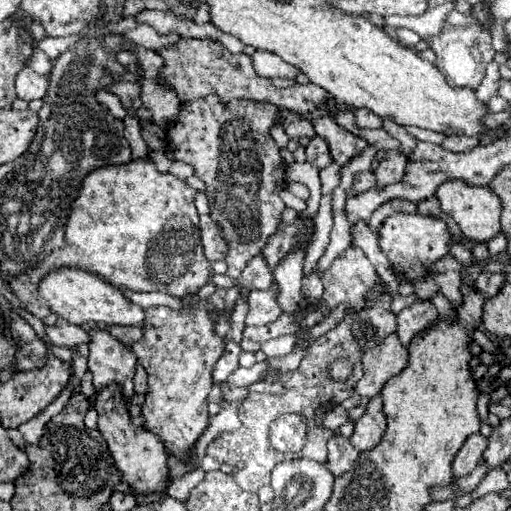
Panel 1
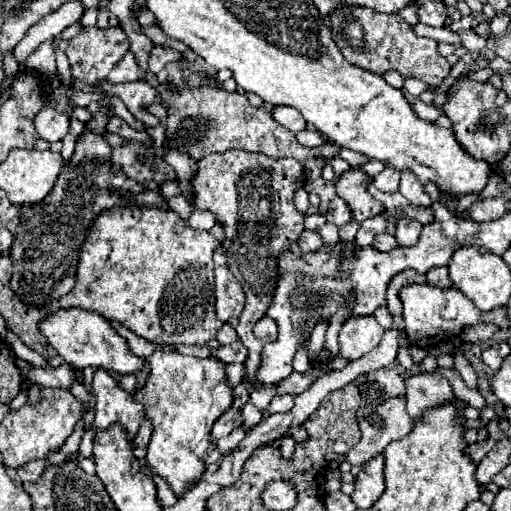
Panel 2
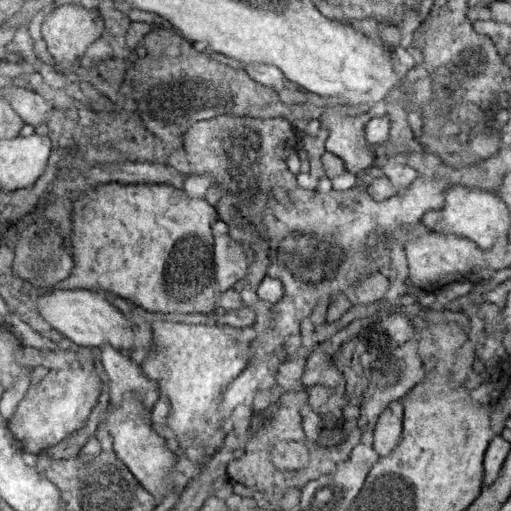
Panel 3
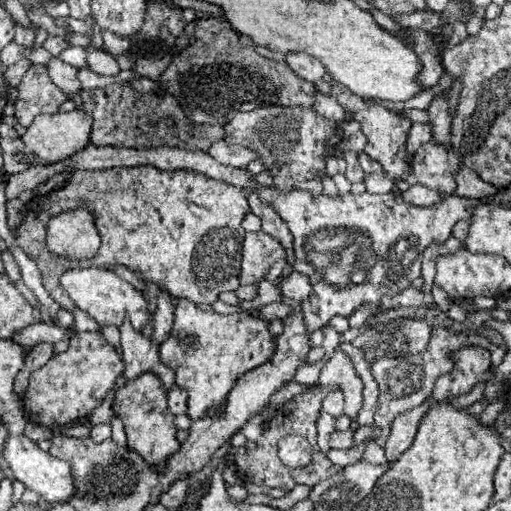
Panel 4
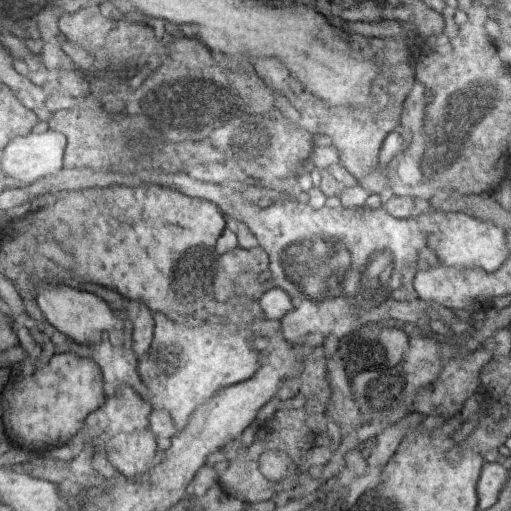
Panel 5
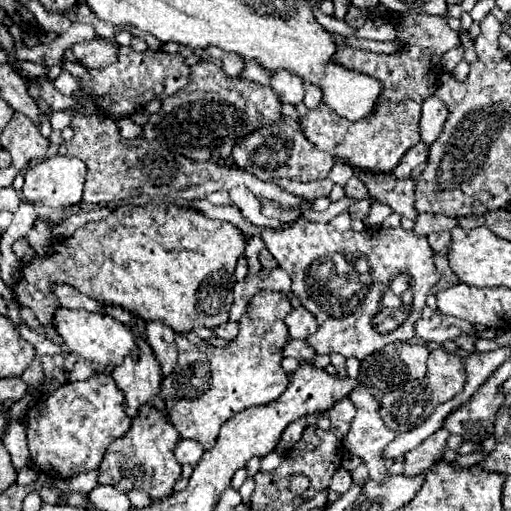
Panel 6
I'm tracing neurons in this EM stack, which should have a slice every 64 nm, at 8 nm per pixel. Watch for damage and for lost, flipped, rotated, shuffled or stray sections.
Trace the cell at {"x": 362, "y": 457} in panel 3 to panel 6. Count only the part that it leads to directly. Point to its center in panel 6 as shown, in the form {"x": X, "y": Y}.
{"x": 369, "y": 437}

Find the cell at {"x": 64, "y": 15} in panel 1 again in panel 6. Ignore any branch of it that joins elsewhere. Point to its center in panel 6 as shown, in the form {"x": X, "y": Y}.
{"x": 98, "y": 54}

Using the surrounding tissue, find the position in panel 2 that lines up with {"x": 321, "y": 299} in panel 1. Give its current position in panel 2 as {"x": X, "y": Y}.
{"x": 330, "y": 359}

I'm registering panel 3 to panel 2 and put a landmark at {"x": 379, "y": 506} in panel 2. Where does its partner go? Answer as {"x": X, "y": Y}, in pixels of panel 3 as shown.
{"x": 401, "y": 455}

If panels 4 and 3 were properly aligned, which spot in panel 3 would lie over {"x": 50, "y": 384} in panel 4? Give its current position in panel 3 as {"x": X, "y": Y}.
{"x": 34, "y": 408}

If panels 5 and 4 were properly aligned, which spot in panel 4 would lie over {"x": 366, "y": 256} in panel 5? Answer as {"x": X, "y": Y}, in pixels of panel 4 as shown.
{"x": 389, "y": 243}

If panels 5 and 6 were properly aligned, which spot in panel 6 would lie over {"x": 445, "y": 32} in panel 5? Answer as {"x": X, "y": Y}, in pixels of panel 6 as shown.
{"x": 461, "y": 48}

